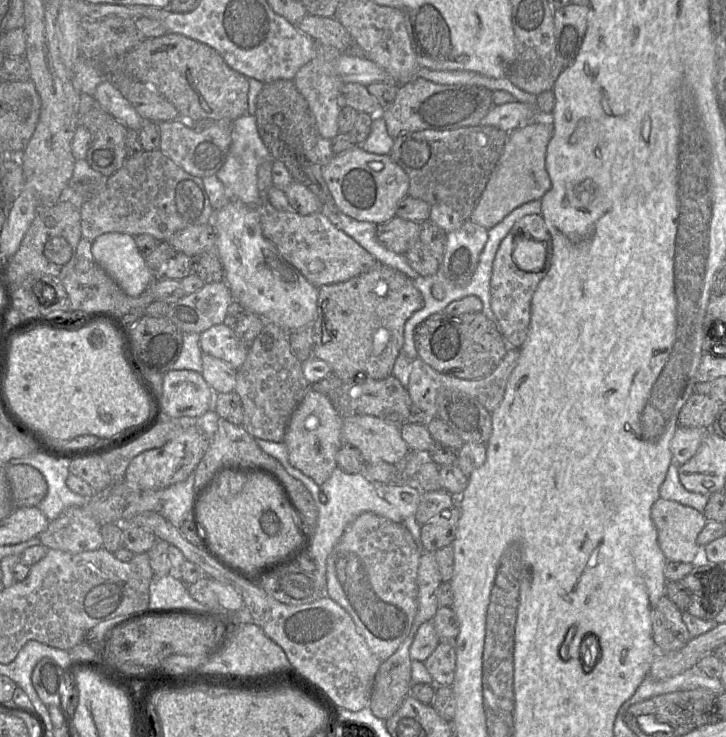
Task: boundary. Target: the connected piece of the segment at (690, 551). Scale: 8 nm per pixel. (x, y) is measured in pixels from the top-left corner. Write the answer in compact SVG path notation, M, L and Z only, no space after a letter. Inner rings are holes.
M661 497L651 507L651 519L667 561L695 563L701 557L697 536L707 520L703 513Z

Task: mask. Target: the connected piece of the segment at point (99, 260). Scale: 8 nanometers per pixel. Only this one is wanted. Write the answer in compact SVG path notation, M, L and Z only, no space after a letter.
M117 232L103 234L92 242L91 251L96 265L102 268L127 296L139 296L154 280L145 258L137 248L135 236Z

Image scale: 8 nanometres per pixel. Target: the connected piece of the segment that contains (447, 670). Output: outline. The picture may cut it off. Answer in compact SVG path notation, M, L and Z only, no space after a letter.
M440 641L434 652L424 662L427 671L437 686L453 684L456 671L456 649L454 642Z

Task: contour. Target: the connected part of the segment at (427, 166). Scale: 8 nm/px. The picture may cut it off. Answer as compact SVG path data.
M485 125L466 126L453 130L421 130L401 134L394 139L389 153L409 177L408 196L428 204L446 204L464 219L470 219L506 145L509 132Z

